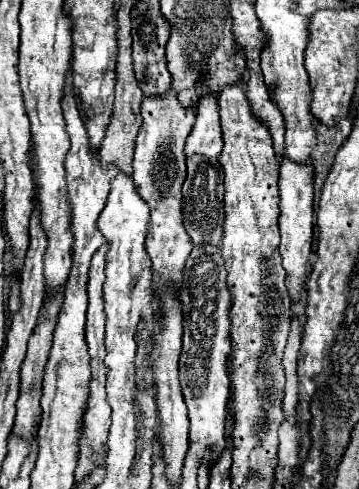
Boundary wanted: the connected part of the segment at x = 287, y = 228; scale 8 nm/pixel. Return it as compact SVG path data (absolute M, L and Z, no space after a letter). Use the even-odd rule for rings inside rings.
M290 159L280 161L280 217L278 217L278 227L282 235L280 243L280 255L282 255L282 265L288 273L288 291L294 301L298 301L300 291L306 281L306 261L312 253L312 221L314 221L314 167L312 163L290 163Z

